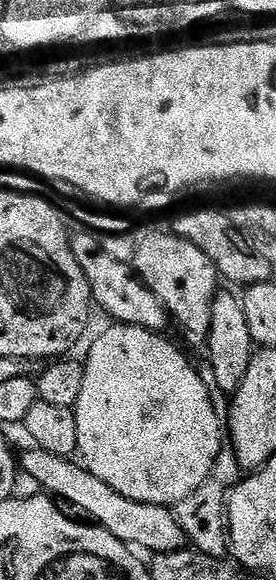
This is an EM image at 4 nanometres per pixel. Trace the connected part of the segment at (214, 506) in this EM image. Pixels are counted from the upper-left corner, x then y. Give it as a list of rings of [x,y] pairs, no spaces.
[[[223,448],[203,484],[175,507],[176,518],[185,533],[185,541],[192,549],[207,556],[224,559],[229,554],[229,527],[227,525],[227,507],[229,494],[241,481],[243,471],[231,448]]]

